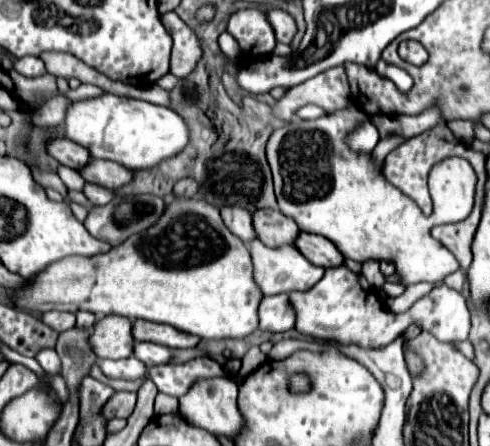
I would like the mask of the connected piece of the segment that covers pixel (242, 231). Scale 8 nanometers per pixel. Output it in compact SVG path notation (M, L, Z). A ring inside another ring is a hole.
M235 206L221 208L221 218L223 218L225 226L227 226L235 236L239 236L245 244L249 244L251 240L255 240L253 220L251 220L251 214L245 212L245 208L235 208Z

